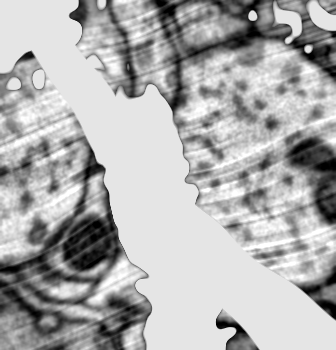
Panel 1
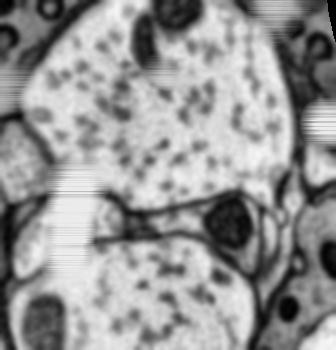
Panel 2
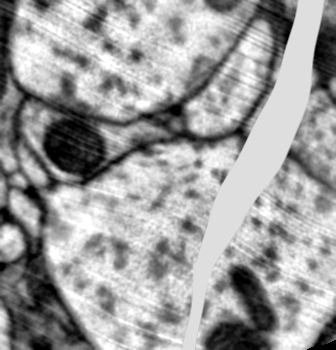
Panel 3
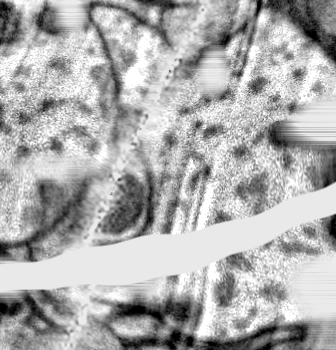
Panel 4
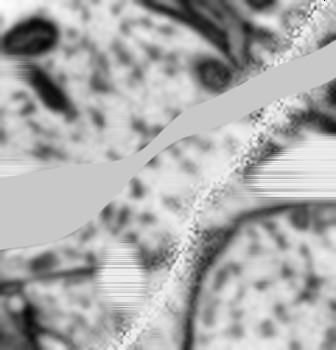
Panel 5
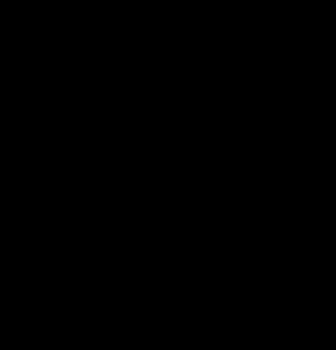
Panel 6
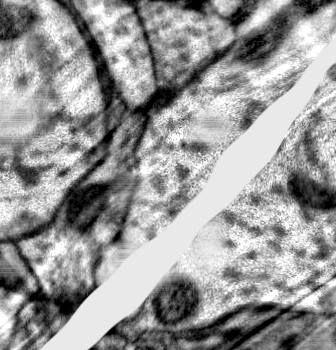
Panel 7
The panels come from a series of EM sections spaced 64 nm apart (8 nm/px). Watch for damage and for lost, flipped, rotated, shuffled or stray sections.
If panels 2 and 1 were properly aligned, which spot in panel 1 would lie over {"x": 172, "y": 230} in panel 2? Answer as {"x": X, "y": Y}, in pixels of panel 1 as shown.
{"x": 90, "y": 185}

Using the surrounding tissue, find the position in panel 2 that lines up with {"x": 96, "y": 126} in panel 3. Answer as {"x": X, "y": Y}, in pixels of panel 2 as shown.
{"x": 202, "y": 233}

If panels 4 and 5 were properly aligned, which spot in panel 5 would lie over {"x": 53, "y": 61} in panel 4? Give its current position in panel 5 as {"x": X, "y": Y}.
{"x": 240, "y": 337}

